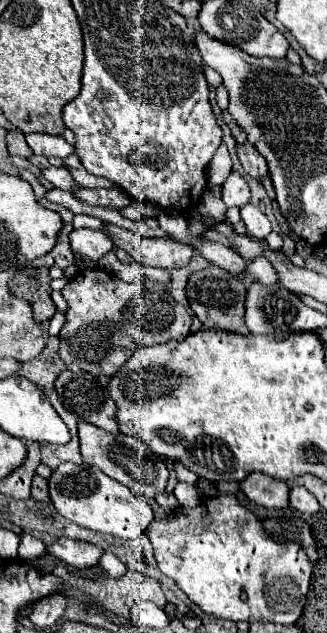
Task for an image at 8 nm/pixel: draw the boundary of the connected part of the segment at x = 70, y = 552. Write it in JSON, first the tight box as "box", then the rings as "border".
{"box":[46,537,104,569],"border":[[[68,537],[56,539],[54,543],[46,545],[46,549],[48,549],[48,555],[56,557],[62,563],[78,567],[78,569],[86,569],[86,567],[98,565],[100,555],[104,553],[98,545],[92,545],[88,541],[68,539]]]}

